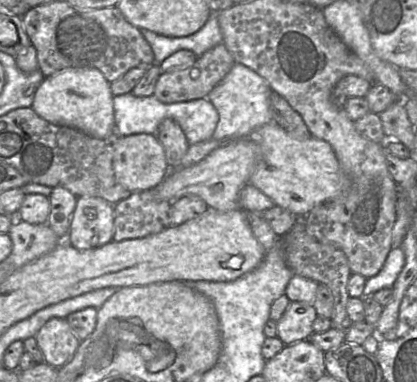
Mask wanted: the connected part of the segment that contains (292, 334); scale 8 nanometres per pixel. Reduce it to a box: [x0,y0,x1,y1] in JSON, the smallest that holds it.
[277,302,317,345]

